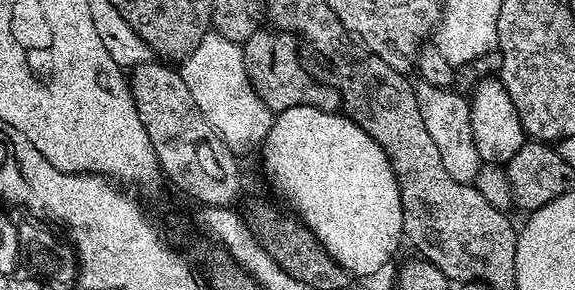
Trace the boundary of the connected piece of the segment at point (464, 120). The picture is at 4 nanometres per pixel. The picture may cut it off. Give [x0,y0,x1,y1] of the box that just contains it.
[413,79,481,182]

